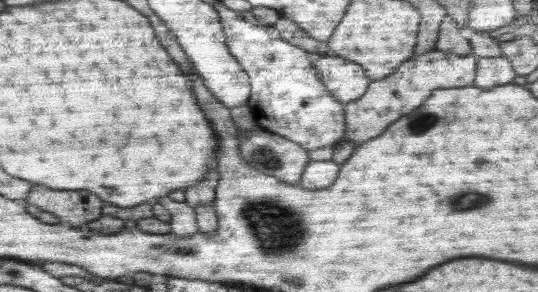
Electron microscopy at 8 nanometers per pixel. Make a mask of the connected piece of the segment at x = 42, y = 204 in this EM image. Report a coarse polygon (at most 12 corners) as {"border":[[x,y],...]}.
{"border":[[33,183],[26,201],[83,228],[100,218],[92,192]]}

